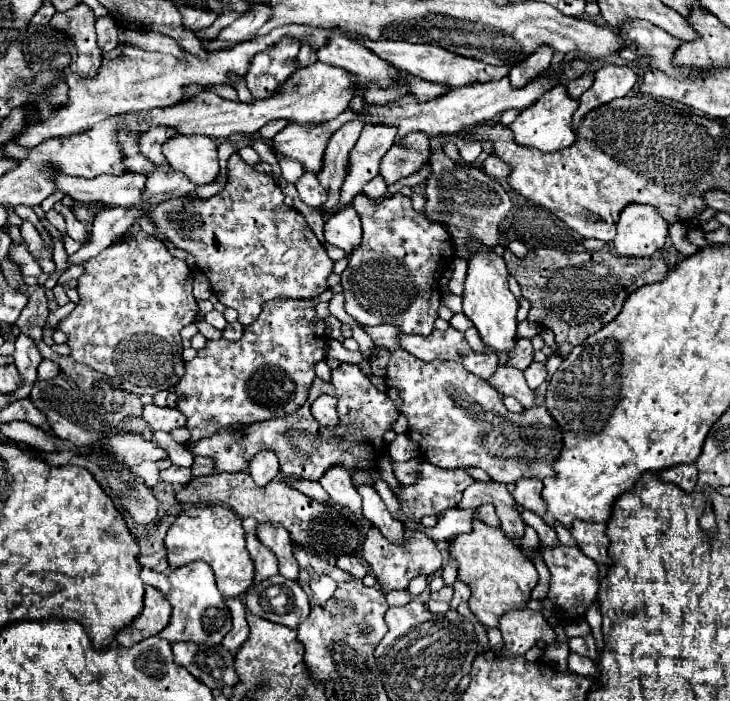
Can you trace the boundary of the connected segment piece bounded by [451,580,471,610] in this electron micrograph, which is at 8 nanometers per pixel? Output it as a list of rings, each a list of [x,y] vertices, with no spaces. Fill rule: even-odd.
[[[457,580],[455,584],[453,584],[453,590],[455,590],[455,594],[453,594],[453,600],[451,600],[451,608],[455,610],[457,606],[459,606],[459,602],[465,602],[465,600],[469,600],[469,596],[471,596],[471,590],[467,588],[467,584],[463,584],[461,580]]]

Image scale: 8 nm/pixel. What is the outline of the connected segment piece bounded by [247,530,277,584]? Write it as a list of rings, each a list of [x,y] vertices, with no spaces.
[[[255,530],[247,534],[247,550],[255,562],[255,582],[253,584],[259,584],[261,580],[277,574],[277,558],[275,554],[265,548],[259,540],[257,540],[257,534]]]

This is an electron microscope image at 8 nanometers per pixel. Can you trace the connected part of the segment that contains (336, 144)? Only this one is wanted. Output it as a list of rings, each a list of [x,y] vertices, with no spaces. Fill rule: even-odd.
[[[351,120],[349,124],[341,126],[329,140],[329,146],[325,150],[323,170],[317,174],[319,184],[327,190],[327,202],[319,208],[319,212],[335,214],[335,208],[339,204],[339,188],[343,186],[343,176],[347,172],[347,156],[351,148],[355,146],[359,134],[361,134],[361,120]]]

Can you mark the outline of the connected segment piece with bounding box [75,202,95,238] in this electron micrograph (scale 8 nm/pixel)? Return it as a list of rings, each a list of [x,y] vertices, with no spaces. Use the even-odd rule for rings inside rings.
[[[75,202],[75,218],[85,224],[85,228],[87,228],[87,238],[89,238],[89,234],[91,234],[91,224],[93,224],[93,218],[95,218],[95,212],[91,210],[91,206],[93,206],[93,202],[89,202],[89,204]]]

